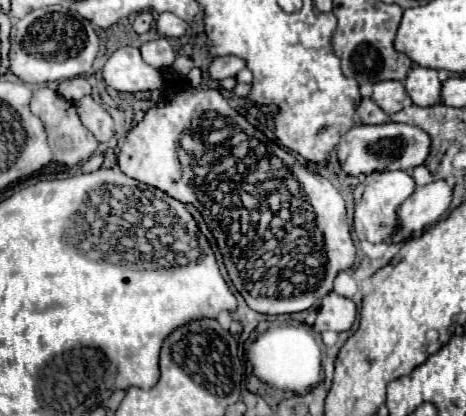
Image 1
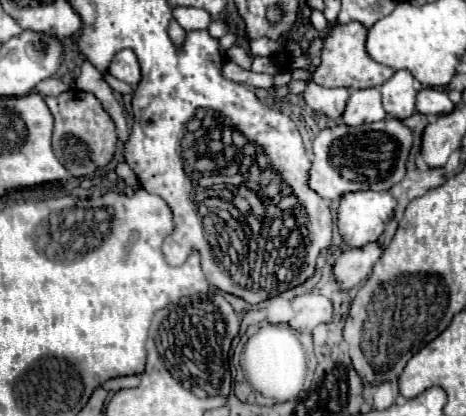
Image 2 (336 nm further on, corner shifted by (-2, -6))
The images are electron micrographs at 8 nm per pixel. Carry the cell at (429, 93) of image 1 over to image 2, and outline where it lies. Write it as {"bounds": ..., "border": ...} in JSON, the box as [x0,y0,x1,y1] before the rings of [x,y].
{"bounds":[381,70,415,120],"border":[[[397,70],[383,86],[381,98],[387,114],[405,120],[415,112],[415,78],[409,70]]]}

